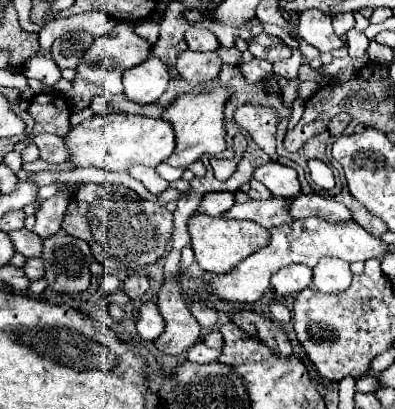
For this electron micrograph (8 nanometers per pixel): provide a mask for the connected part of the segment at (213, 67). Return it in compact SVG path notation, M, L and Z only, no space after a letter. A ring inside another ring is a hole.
M186 50L176 62L180 76L192 86L204 86L214 80L222 70L222 60L216 52L192 52Z

